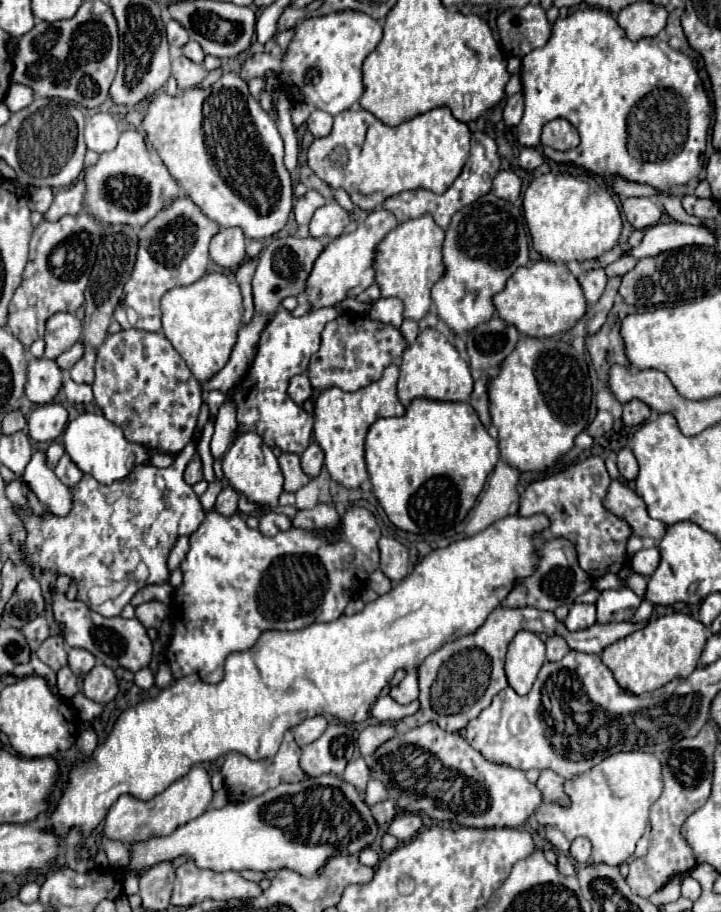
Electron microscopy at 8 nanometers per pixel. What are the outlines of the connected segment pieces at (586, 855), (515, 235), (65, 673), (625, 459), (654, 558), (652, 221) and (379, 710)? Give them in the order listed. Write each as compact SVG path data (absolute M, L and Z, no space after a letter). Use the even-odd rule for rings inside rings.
M577 837L577 839L571 843L571 857L573 857L577 863L589 863L589 859L591 859L591 843L589 843L589 839Z
M493 193L463 207L447 229L443 245L445 277L431 289L431 299L445 325L461 335L473 331L477 325L487 323L495 313L493 295L503 291L507 279L529 263L529 245L521 209Z
M63 667L57 671L57 685L59 685L59 695L71 699L73 695L79 693L79 683L77 677L73 675L73 671L69 671L69 667Z
M625 447L625 449L621 449L617 453L617 467L619 467L619 473L627 481L635 481L635 477L637 477L637 461L635 461L635 457L633 457L629 447Z
M657 547L641 549L641 551L637 551L637 553L633 555L631 567L633 567L635 573L641 573L641 575L649 577L649 575L653 575L653 571L657 569L659 559L661 559L661 555L659 555L659 549L657 549Z
M629 197L629 199L625 199L623 201L623 213L635 229L645 229L645 227L657 225L661 215L663 215L659 205L649 197Z
M387 695L387 697L377 699L377 703L375 703L375 719L381 721L381 723L387 723L387 721L395 723L395 721L401 721L403 717L407 717L407 715L413 715L417 709L419 709L417 699L413 703L409 703L409 705L399 705L397 701L393 701Z

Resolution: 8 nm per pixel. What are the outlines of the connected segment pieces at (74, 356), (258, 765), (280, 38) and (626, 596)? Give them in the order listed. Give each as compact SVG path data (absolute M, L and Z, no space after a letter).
M77 341L69 351L65 351L65 353L61 353L55 361L57 361L57 365L63 369L63 371L69 371L75 363L77 363L77 359L81 359L81 355L83 355L83 351L85 351L85 345L81 343L81 341Z
M291 731L285 733L285 739L283 739L281 747L273 759L251 761L239 753L229 753L225 757L223 767L221 767L221 775L223 775L223 783L227 789L229 801L231 803L243 803L243 801L249 801L253 797L259 797L267 789L277 787L279 783L297 783L297 781L305 779L305 773L299 767L299 755L301 755L301 747L295 743Z
M291 27L291 29L285 29L285 31L279 31L279 33L275 33L271 39L279 45L279 49L281 49L281 55L285 55L285 51L287 51L287 47L289 47L289 43L291 43L291 39L293 39L293 35L295 35L295 29Z
M627 587L615 591L603 591L597 601L597 623L629 621L637 611L641 599Z

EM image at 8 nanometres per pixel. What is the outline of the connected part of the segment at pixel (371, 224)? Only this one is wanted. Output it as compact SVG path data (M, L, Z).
M375 209L367 215L367 219L351 233L341 235L339 239L331 241L325 251L319 255L319 259L313 265L313 271L307 279L307 299L311 301L313 309L317 307L331 307L341 303L347 297L357 297L363 293L369 285L375 283L375 251L377 245L383 241L383 237L397 227L397 219L391 211Z

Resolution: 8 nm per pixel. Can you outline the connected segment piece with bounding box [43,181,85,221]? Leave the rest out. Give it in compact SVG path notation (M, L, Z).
M81 181L67 191L65 189L59 191L49 207L49 213L45 213L43 219L59 221L63 215L77 215L83 209L83 203L81 203L83 191L85 191L85 187L81 187Z

